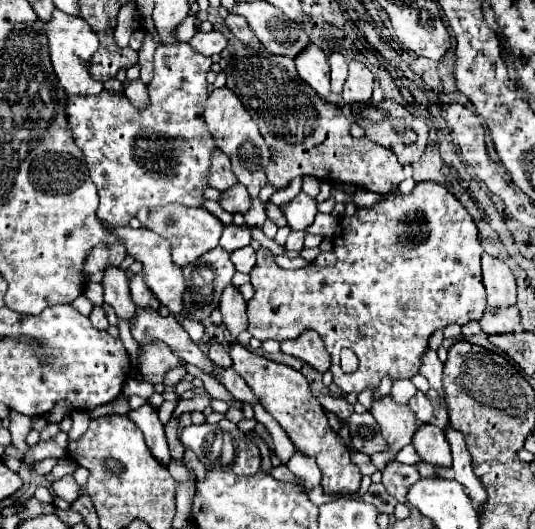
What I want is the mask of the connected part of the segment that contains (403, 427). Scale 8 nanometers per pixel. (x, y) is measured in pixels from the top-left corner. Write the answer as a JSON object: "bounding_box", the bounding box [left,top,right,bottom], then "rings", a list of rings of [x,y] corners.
{"bounding_box":[370,397,416,471],"rings":[[[392,397],[374,399],[374,405],[370,409],[374,419],[380,425],[380,431],[384,435],[384,441],[388,443],[388,451],[372,455],[372,463],[378,471],[384,471],[384,467],[396,459],[396,453],[412,443],[412,437],[416,433],[416,417],[412,415],[408,405],[398,405],[392,401]]]}

